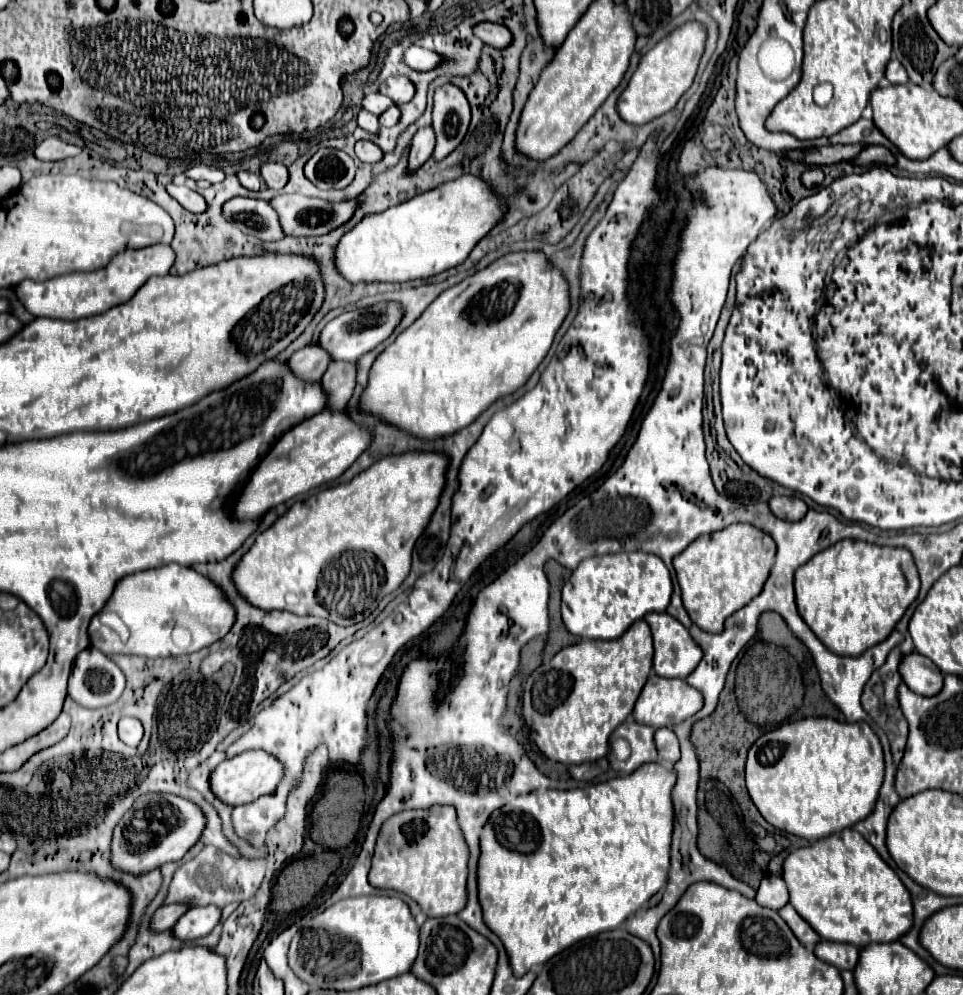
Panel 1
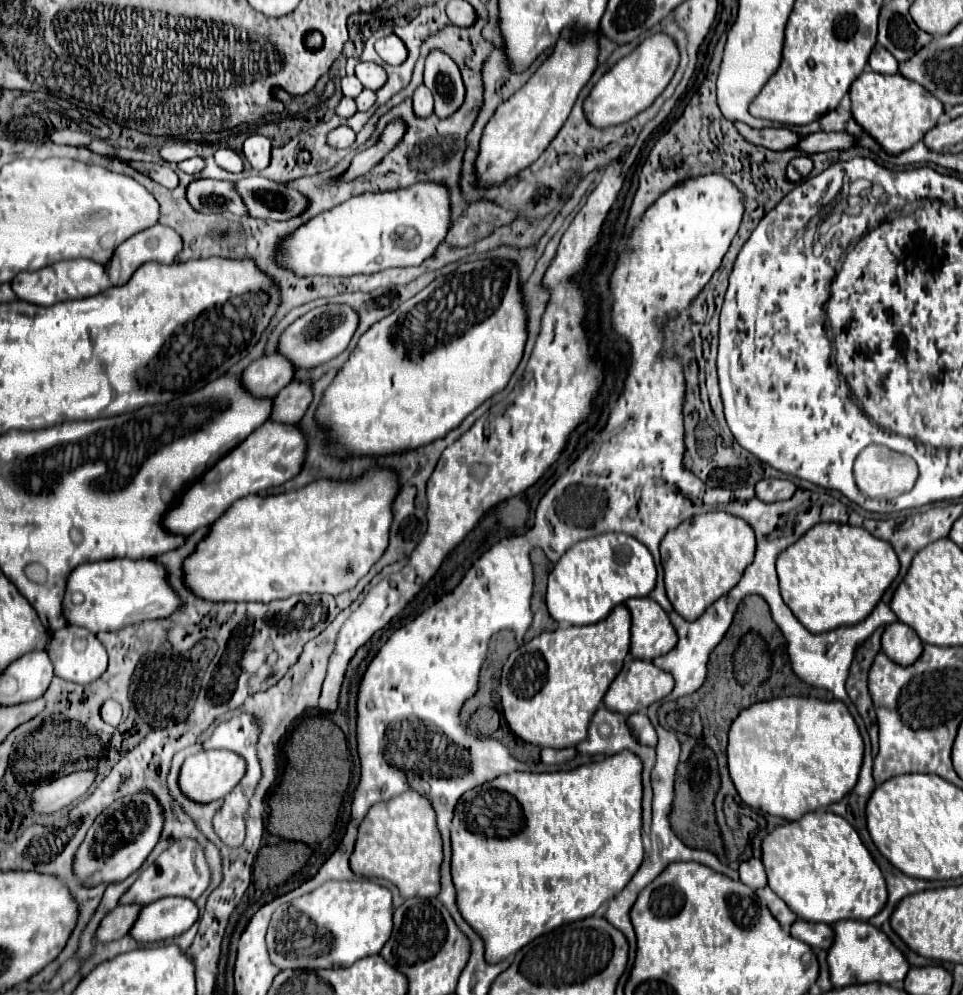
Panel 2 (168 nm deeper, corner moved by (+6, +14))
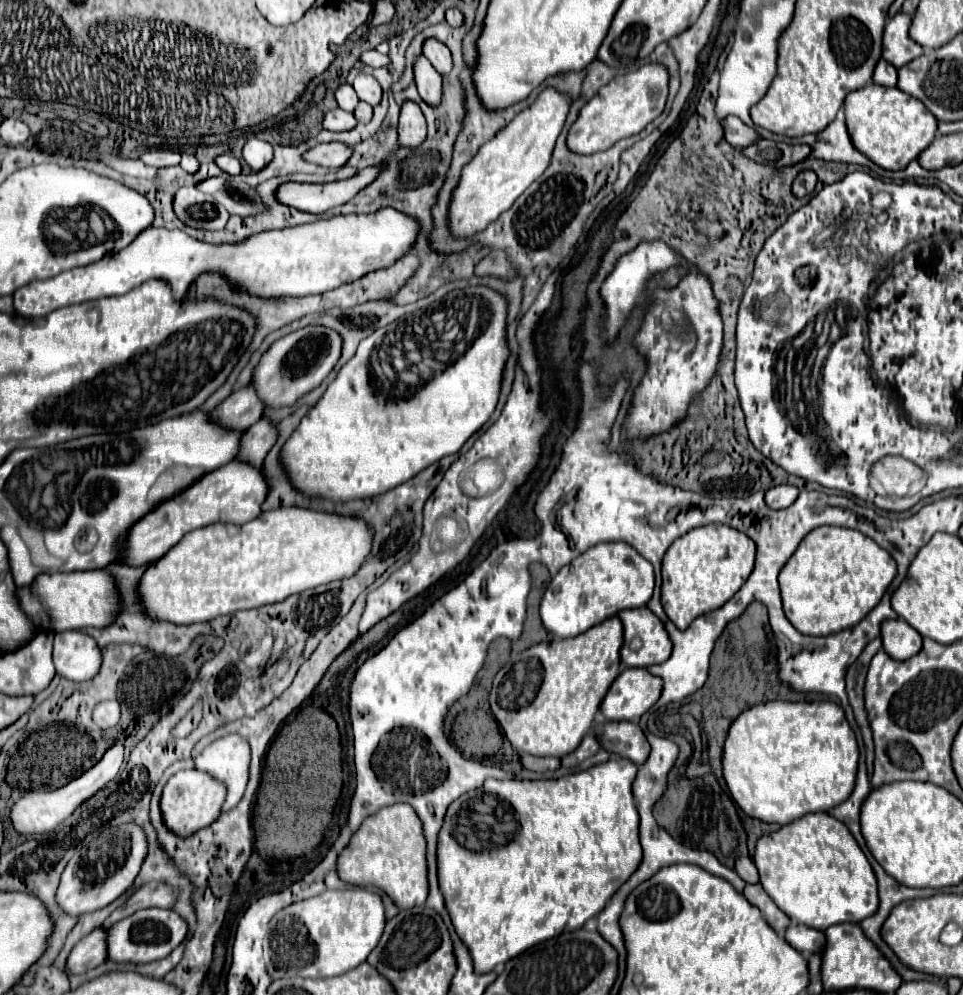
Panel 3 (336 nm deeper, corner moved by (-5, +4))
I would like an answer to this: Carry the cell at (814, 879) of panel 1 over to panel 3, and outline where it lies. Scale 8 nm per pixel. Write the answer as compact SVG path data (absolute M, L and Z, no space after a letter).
M810 813L802 819L784 825L780 831L762 837L756 843L756 857L754 865L760 873L760 885L766 893L774 899L774 903L796 923L806 927L814 927L818 931L826 931L826 927L838 923L862 923L870 915L878 911L880 897L878 897L878 881L876 875L858 847L856 839L838 823L838 819L826 813Z

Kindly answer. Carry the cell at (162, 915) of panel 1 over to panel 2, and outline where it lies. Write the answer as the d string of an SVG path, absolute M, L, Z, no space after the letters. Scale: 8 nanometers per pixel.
M119 905L113 911L109 911L103 921L99 923L95 938L98 943L109 943L125 937L125 933L135 923L135 917L139 913L139 905Z

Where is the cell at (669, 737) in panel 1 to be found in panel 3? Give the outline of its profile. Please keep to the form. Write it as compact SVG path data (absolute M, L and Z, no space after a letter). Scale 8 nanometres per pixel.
M632 721L606 723L600 725L596 731L606 751L620 757L628 757L636 765L646 763L646 755L650 755L650 743L646 741L646 735L638 723Z

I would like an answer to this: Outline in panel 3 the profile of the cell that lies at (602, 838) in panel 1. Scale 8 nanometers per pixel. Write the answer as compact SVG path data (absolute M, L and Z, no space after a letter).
M614 757L602 765L596 765L586 771L566 775L560 779L540 779L540 781L486 779L480 789L468 791L466 795L462 795L450 805L444 819L444 827L438 835L438 879L446 899L446 909L452 917L456 933L462 937L462 941L470 949L476 973L490 973L494 971L496 965L508 963L510 959L514 959L514 955L520 955L522 951L534 947L534 943L552 939L554 935L560 935L562 931L582 929L588 919L596 917L598 911L606 907L606 903L610 901L614 893L618 893L622 883L630 879L630 875L638 869L638 863L642 861L642 847L638 843L638 809L636 809L634 793L632 793L632 783L636 773L638 773L636 763L630 763L630 759Z

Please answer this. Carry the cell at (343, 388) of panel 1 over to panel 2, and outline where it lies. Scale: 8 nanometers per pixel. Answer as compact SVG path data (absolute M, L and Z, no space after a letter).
M291 383L287 385L283 391L279 391L273 399L271 399L271 421L277 423L297 423L303 413L307 411L309 403L313 397L309 397L309 385L303 383Z

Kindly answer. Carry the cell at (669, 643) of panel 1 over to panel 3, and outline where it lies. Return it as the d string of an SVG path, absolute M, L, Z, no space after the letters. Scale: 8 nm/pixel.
M648 607L620 611L618 617L624 623L624 645L620 651L624 667L650 667L670 657L670 635Z

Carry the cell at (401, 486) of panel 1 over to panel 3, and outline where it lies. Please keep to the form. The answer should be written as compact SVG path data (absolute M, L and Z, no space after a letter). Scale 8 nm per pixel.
M286 507L286 509L274 509L274 511L264 511L262 517L248 521L244 525L234 525L234 523L214 523L202 529L196 529L192 533L188 533L176 547L172 547L164 557L158 559L158 563L154 563L142 577L142 585L140 585L140 593L144 595L144 605L148 607L150 617L158 617L164 621L172 621L178 625L184 623L198 623L198 621L208 621L208 619L216 619L220 615L230 615L234 611L242 611L242 609L254 609L254 607L262 607L266 603L280 603L284 599L288 599L290 595L302 593L306 589L314 589L332 581L342 581L348 577L354 577L358 573L358 569L362 567L362 563L372 555L372 527L366 525L366 521L362 517L352 517L352 515L340 515L340 513L326 513L326 511L314 511L314 509L304 509L304 507Z

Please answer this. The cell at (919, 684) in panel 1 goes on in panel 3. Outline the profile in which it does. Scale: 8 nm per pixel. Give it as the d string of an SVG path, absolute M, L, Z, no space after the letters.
M884 621L882 623L882 645L884 651L896 659L906 661L914 655L918 655L918 649L922 649L922 635L914 631L906 621Z

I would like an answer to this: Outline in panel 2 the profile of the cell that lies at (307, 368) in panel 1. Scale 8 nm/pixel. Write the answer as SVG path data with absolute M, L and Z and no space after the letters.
M277 353L255 359L243 373L241 385L257 399L271 399L293 379L295 367Z

